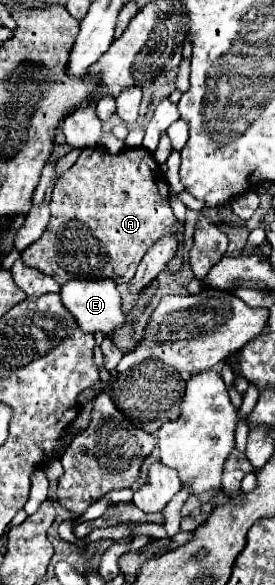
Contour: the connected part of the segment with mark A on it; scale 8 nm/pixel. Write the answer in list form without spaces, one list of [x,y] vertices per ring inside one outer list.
[[[143,147],[137,149],[123,149],[117,155],[111,155],[103,149],[83,149],[77,163],[57,179],[53,197],[51,197],[51,219],[35,243],[31,243],[23,253],[21,259],[27,267],[33,267],[45,275],[51,275],[59,285],[81,279],[81,281],[97,281],[101,277],[113,277],[117,285],[127,283],[155,241],[165,233],[175,233],[179,241],[179,249],[175,257],[165,265],[165,273],[179,273],[183,267],[183,233],[185,225],[173,215],[169,207],[169,185],[159,169],[159,163],[153,155]]]

